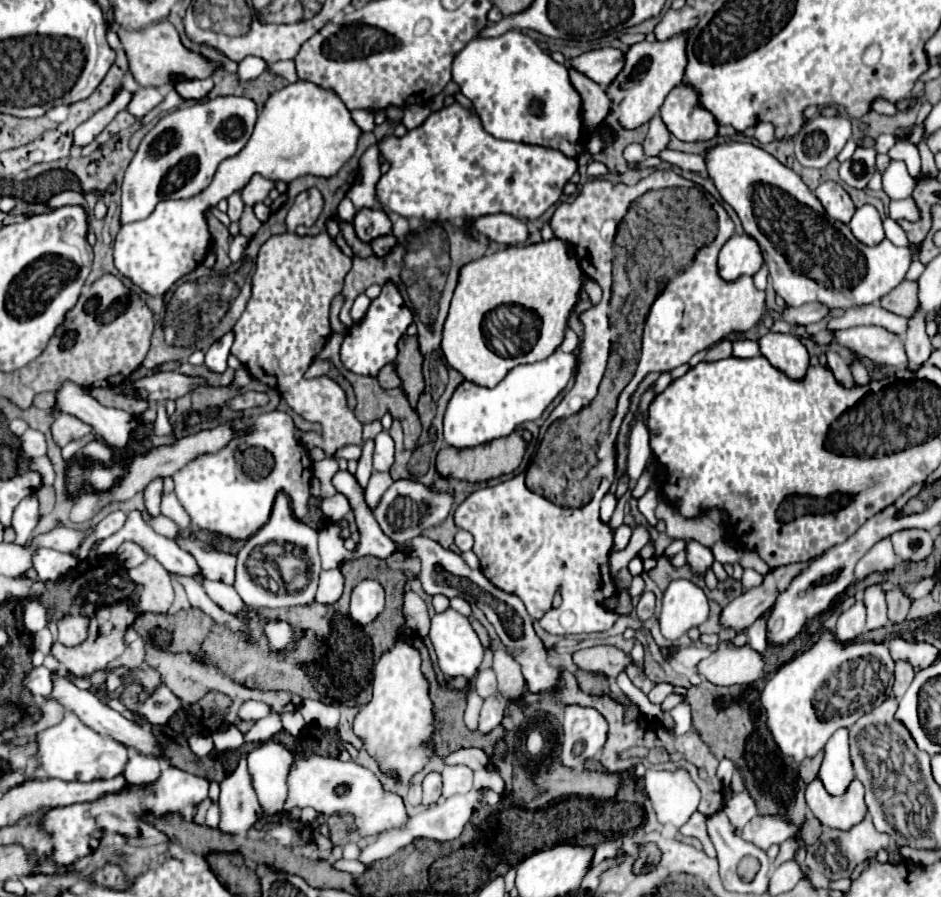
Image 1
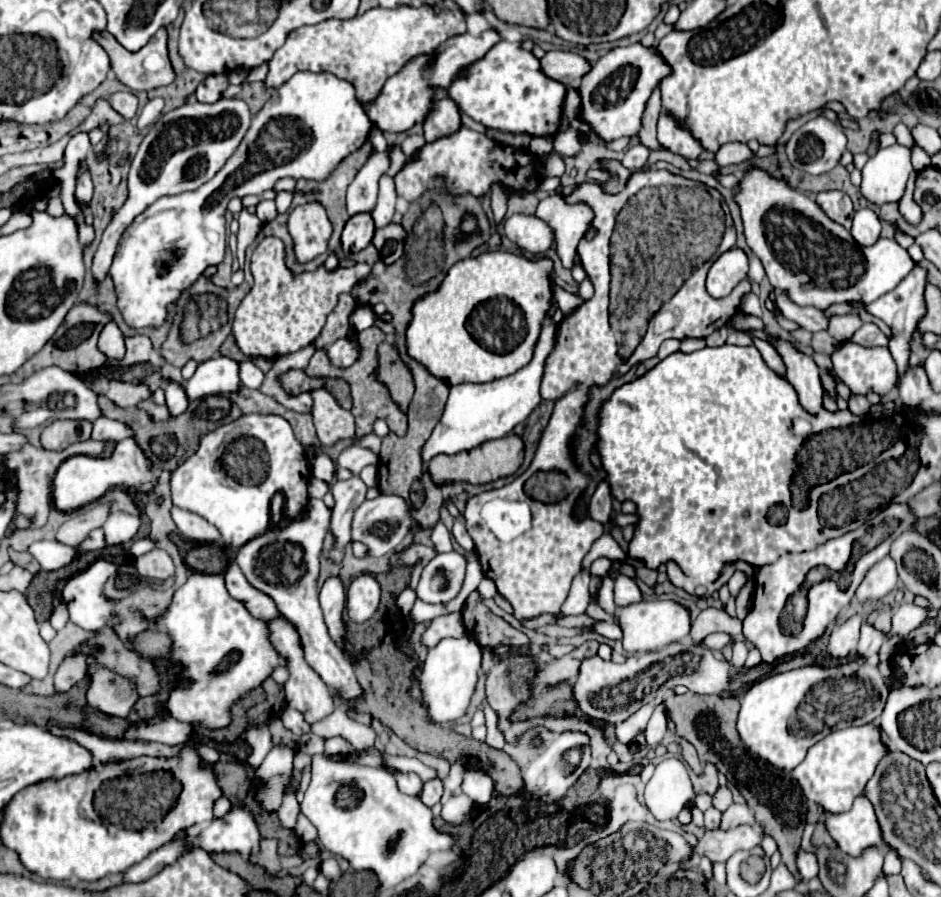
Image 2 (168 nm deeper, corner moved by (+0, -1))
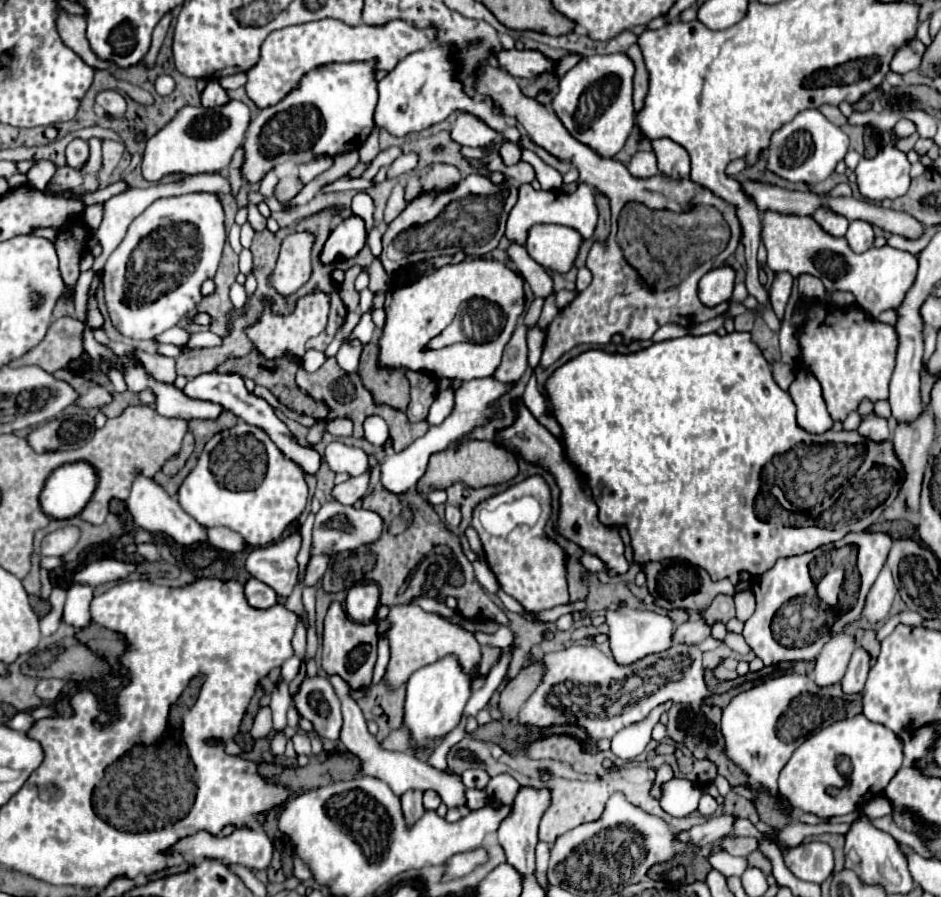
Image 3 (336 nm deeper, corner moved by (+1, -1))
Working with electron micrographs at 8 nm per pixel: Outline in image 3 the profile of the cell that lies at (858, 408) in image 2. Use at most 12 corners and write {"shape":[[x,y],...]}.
{"shape":[[863,416],[857,432],[875,442],[891,438],[887,420]]}

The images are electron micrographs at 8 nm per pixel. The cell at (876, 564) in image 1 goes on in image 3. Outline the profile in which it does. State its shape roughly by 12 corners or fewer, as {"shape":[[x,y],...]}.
{"shape":[[889,566],[871,586],[863,616],[875,624],[887,618],[895,598]]}

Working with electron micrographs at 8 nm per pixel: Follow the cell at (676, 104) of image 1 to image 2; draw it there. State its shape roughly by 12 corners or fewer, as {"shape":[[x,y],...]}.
{"shape":[[666,112],[658,120],[658,142],[686,160],[704,152],[688,130]]}

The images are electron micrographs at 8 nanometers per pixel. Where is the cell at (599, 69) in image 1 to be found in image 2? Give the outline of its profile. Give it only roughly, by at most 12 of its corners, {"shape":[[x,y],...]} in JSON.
{"shape":[[546,52],[540,66],[548,78],[578,86],[590,62],[574,52]]}

